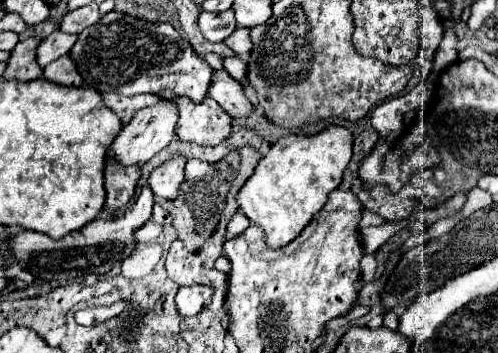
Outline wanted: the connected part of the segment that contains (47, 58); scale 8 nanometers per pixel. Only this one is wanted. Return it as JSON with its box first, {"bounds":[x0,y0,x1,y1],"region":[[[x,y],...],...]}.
{"bounds":[37,31,79,67],"region":[[[53,31],[49,37],[45,37],[43,39],[43,43],[39,45],[39,49],[37,49],[37,63],[41,65],[41,67],[45,67],[45,65],[49,65],[51,61],[55,61],[55,59],[59,59],[61,55],[65,55],[65,53],[69,53],[69,49],[75,45],[75,41],[77,41],[77,37],[79,35],[71,35],[71,33],[63,33],[63,31]]]}

